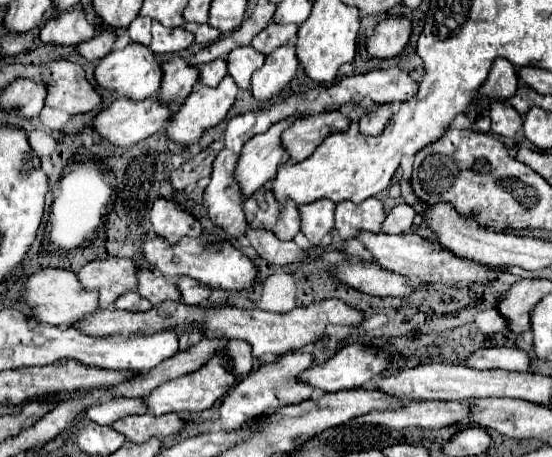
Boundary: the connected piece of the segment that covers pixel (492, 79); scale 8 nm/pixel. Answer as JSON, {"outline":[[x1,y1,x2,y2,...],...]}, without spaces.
{"outline":[[503,57,495,59,491,71,489,71,489,77,487,81,481,85,479,93,485,95,485,97,513,97,515,91,517,91,517,85,519,85,519,79,517,79,517,69]]}

